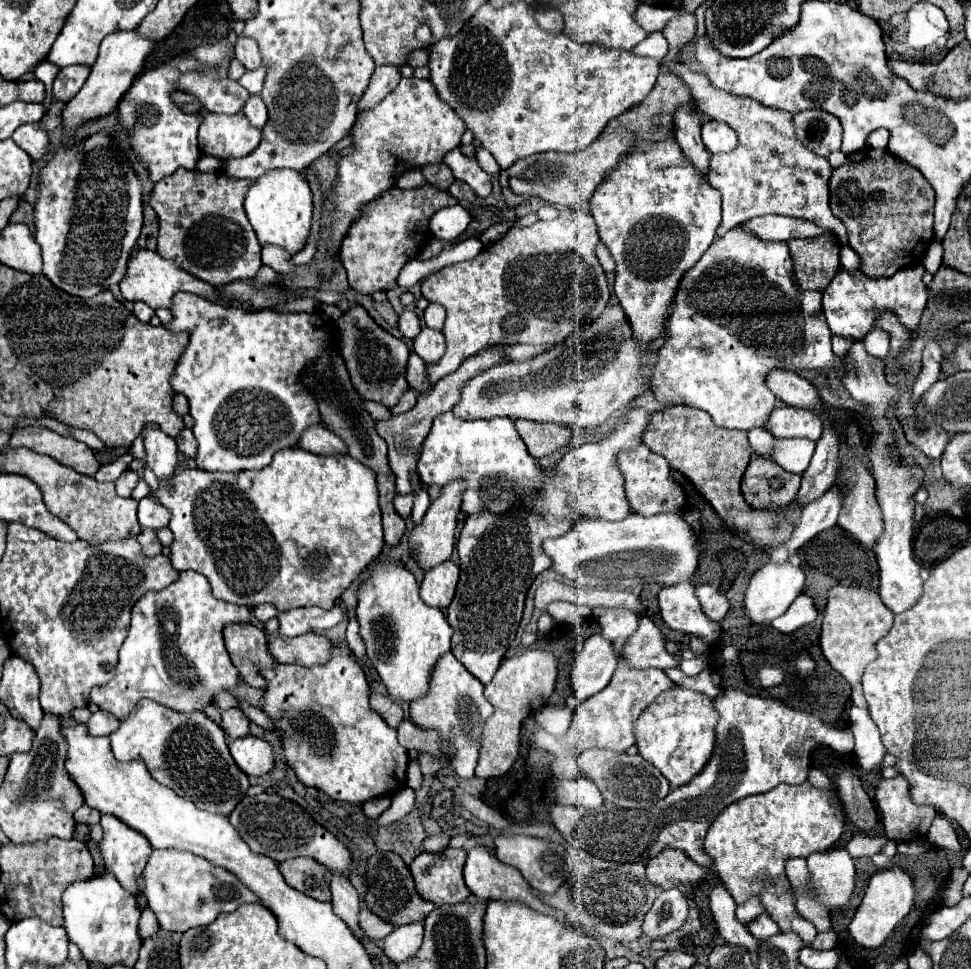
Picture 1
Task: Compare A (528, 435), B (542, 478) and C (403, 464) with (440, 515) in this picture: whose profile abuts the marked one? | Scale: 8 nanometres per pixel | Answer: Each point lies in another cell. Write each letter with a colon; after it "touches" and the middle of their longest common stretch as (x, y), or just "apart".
A: apart
B: touches (462, 492)
C: apart

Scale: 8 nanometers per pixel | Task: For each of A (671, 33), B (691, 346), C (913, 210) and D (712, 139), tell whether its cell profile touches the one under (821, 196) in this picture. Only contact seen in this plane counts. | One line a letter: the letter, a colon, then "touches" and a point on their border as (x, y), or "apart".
A: touches (670, 60)
B: touches (728, 230)
C: touches (832, 212)
D: touches (732, 129)

